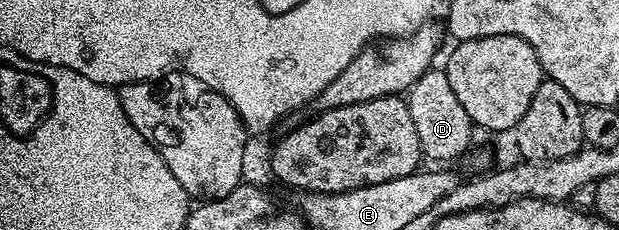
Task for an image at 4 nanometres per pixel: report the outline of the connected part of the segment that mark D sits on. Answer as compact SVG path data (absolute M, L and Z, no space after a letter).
M444 70L424 71L407 92L407 102L411 109L411 121L415 121L415 133L419 133L421 154L429 159L457 159L471 147L473 123L467 117L467 109L455 97L451 81L447 81Z

